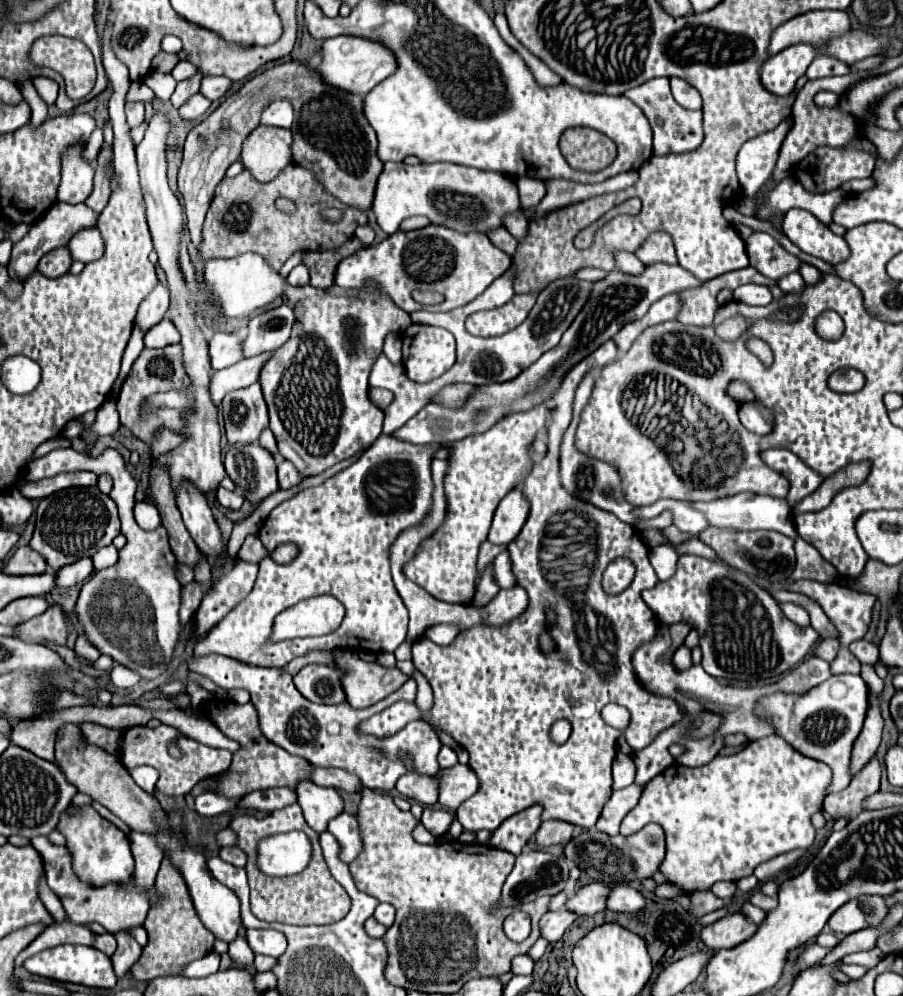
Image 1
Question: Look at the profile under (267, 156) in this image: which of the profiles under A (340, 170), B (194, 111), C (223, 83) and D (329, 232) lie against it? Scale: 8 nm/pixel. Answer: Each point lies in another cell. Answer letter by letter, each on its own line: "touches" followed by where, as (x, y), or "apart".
A: touches (246, 138)
B: apart
C: apart
D: touches (271, 179)

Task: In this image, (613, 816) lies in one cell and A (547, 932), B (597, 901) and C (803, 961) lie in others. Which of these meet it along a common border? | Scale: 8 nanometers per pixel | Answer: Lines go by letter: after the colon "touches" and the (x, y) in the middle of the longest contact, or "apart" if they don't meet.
A: apart
B: apart
C: apart

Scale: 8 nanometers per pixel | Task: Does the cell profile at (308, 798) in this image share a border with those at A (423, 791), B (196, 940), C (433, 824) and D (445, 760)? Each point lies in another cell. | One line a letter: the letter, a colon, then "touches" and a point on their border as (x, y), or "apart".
A: apart
B: apart
C: apart
D: apart

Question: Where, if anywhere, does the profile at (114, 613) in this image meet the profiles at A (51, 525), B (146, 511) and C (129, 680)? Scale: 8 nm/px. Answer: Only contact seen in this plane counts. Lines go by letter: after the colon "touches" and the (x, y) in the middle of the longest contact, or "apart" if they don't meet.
A: touches (117, 512)
B: touches (138, 523)
C: touches (131, 669)

